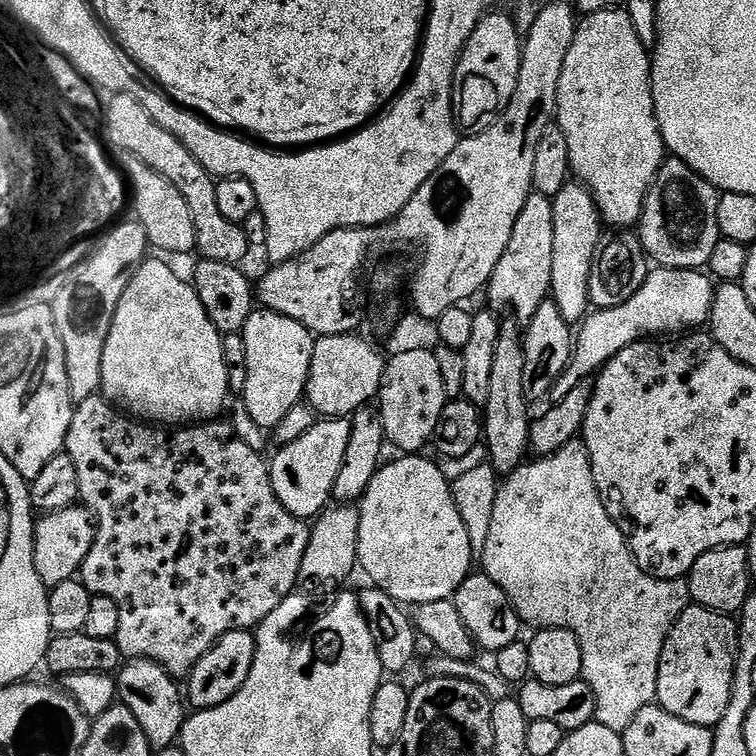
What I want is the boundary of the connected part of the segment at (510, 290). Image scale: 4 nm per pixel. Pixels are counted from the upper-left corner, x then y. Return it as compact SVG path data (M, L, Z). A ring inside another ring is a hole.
M533 192L514 222L514 231L510 233L510 243L506 245L506 254L488 280L486 297L493 309L513 308L515 319L527 322L538 314L538 306L549 299L554 274L554 206L551 196Z

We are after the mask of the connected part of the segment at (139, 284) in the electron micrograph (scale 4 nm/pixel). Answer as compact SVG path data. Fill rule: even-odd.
M145 259L144 265L136 271L122 294L122 302L118 302L118 310L114 310L110 338L106 338L106 350L102 350L100 387L113 405L132 408L128 410L133 417L156 426L195 426L211 422L223 413L220 411L230 399L226 354L222 352L224 336L214 322L210 322L206 306L202 306L191 283L185 277L183 280L170 265L152 259Z

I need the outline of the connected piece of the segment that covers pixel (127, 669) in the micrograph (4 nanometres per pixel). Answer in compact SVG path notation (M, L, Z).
M137 658L129 660L119 669L116 676L116 694L119 703L125 704L134 714L135 720L146 733L146 742L154 750L173 747L180 739L186 719L186 696L178 685L177 677L172 676L158 662Z

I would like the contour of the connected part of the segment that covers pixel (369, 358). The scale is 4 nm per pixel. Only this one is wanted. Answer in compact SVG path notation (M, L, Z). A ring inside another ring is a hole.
M349 334L346 336L321 336L314 346L314 358L310 364L308 375L308 387L306 389L306 403L316 412L320 418L350 418L360 408L369 407L379 397L386 356L380 353L376 344L371 344L361 334Z

